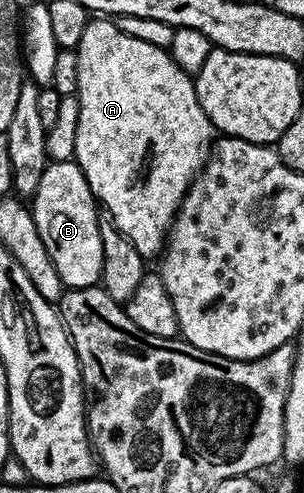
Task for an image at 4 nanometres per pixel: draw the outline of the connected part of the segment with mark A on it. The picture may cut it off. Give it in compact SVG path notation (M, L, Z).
M108 17L89 18L86 29L82 32L82 41L78 41L74 50L78 61L78 85L75 96L80 101L78 137L74 137L74 149L76 150L74 161L82 169L97 204L103 210L104 207L108 210L105 211L107 218L111 219L113 225L128 238L130 245L134 245L134 249L138 249L138 253L145 257L159 256L163 252L168 229L172 226L172 220L176 217L180 202L183 201L188 186L195 181L200 170L204 168L204 163L208 160L208 154L212 151L214 142L214 128L198 101L193 76L189 72L183 71L172 60L171 54L165 48L150 45L150 41L142 41L138 37L130 37L130 33L122 33L122 29L118 29L116 22Z

